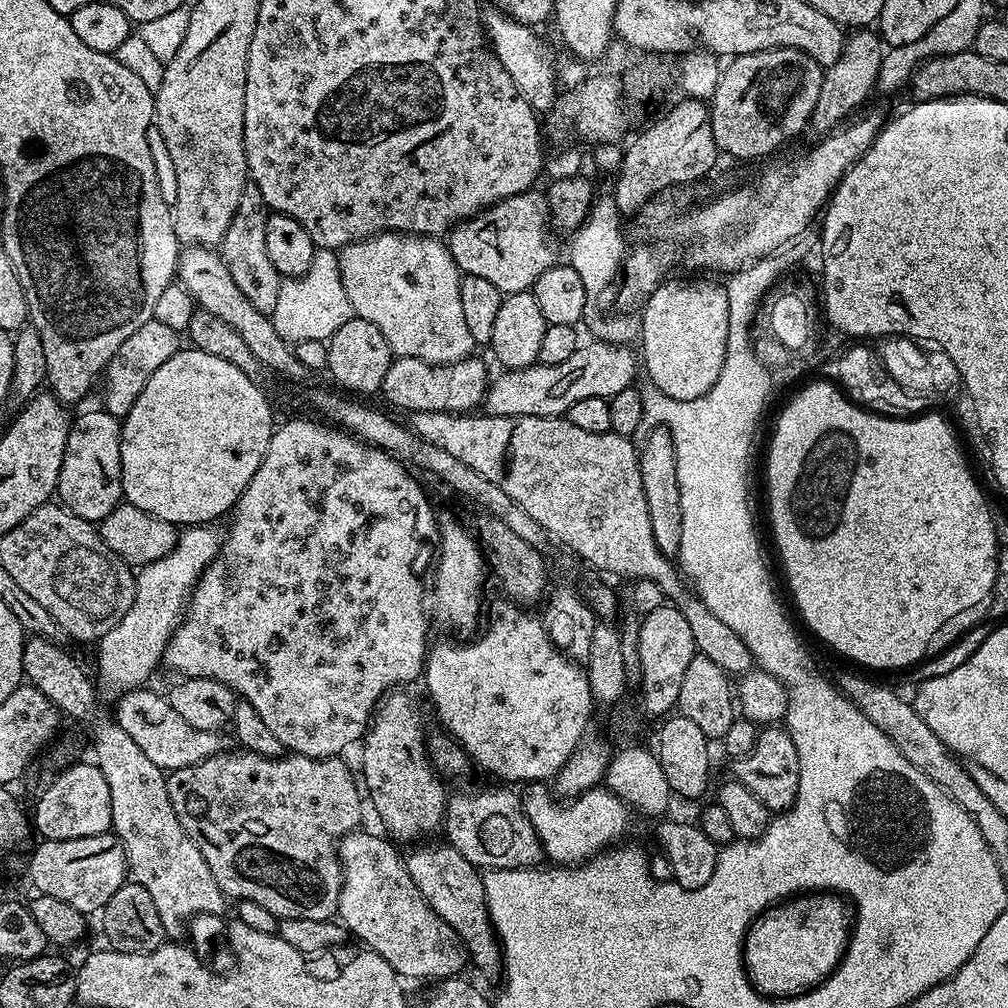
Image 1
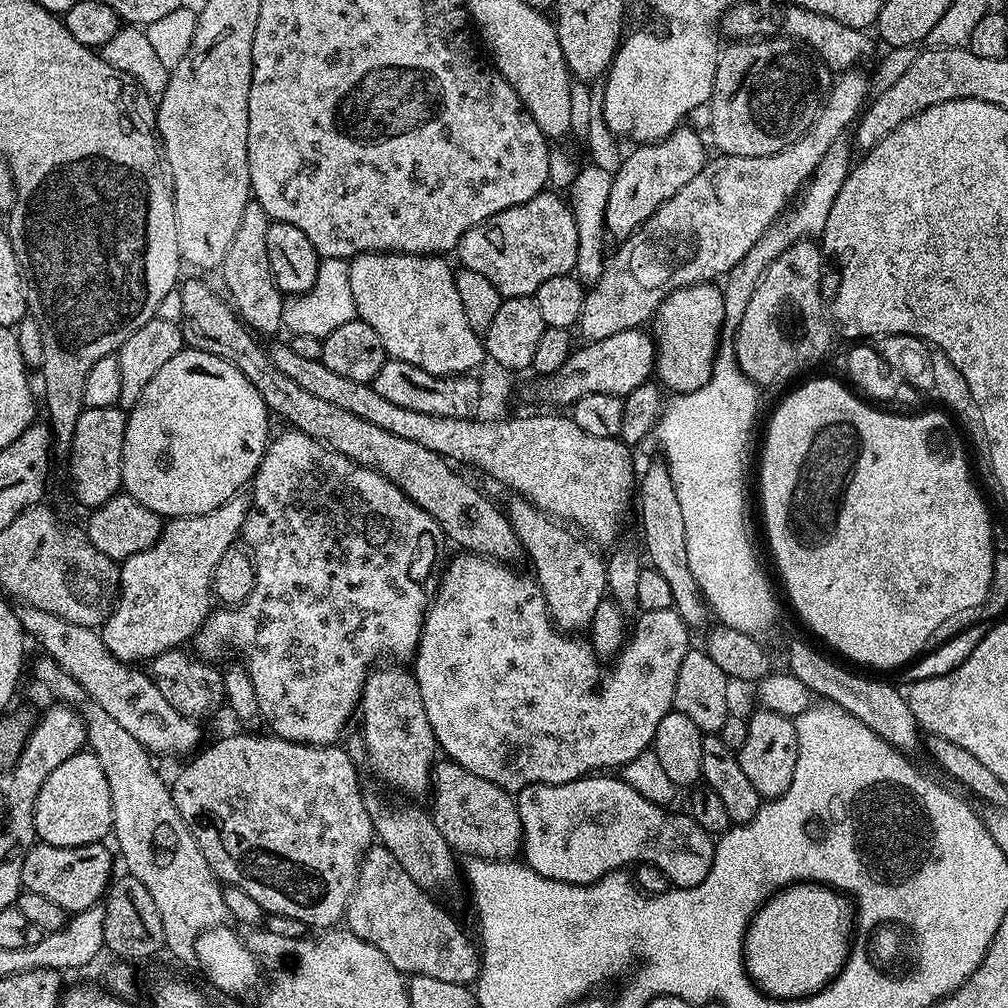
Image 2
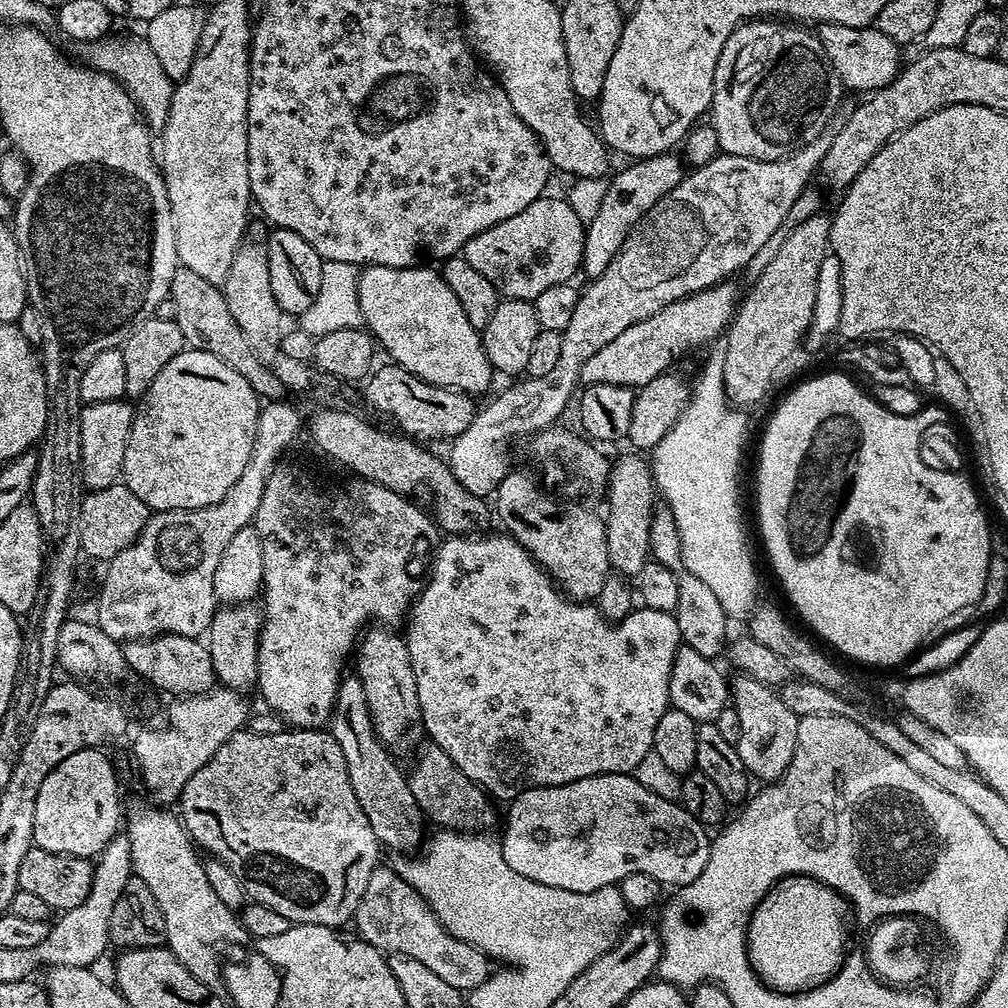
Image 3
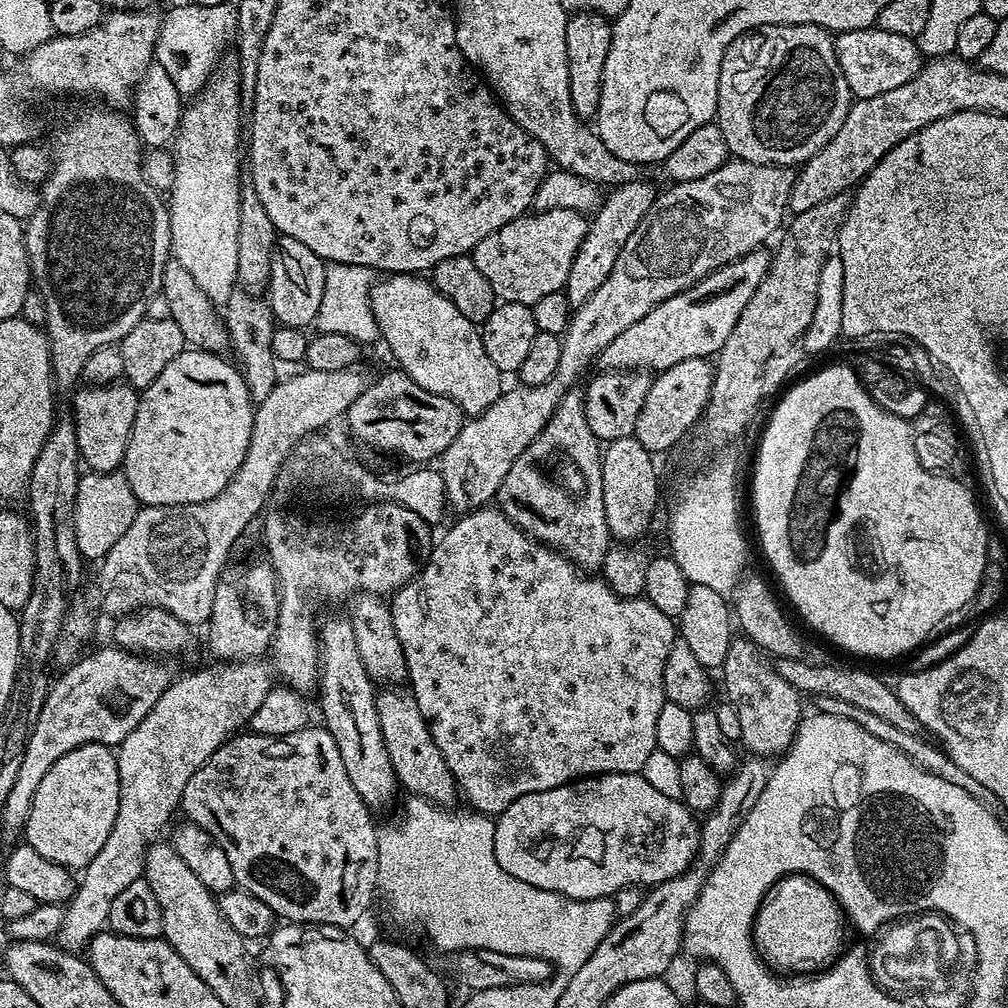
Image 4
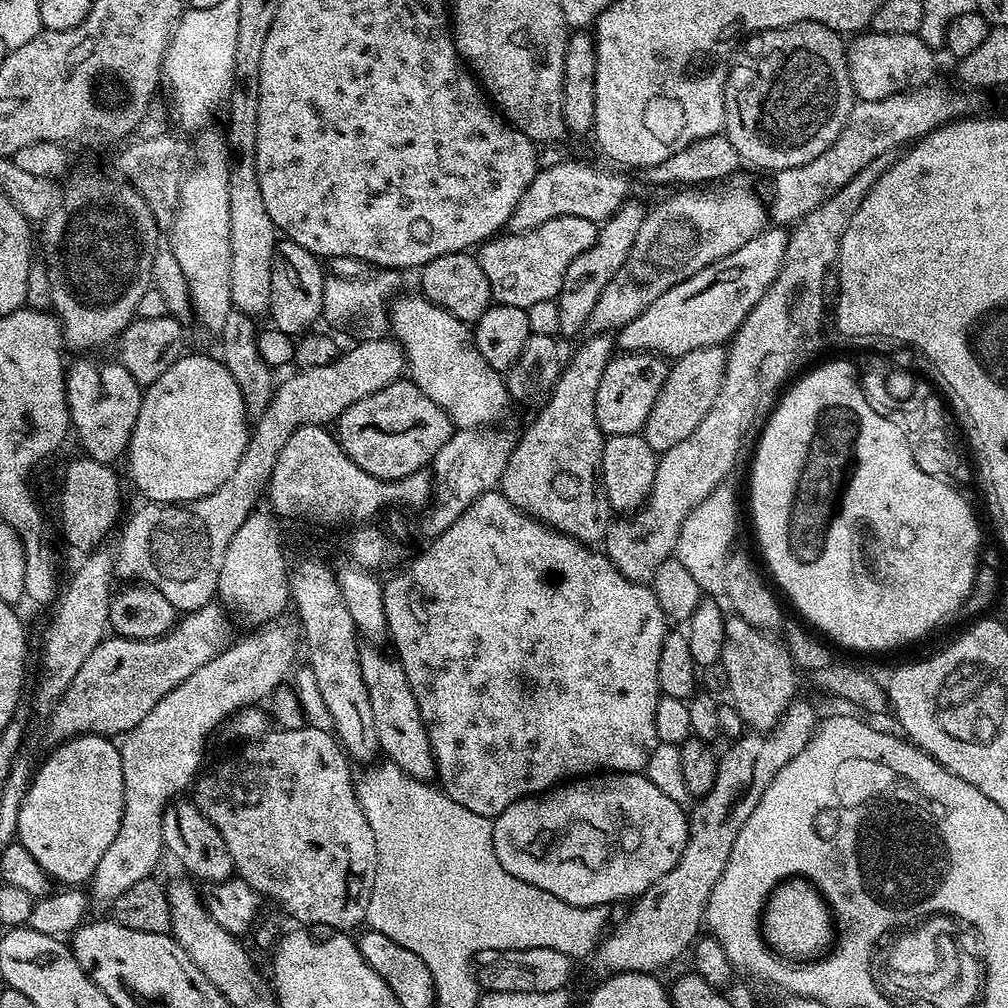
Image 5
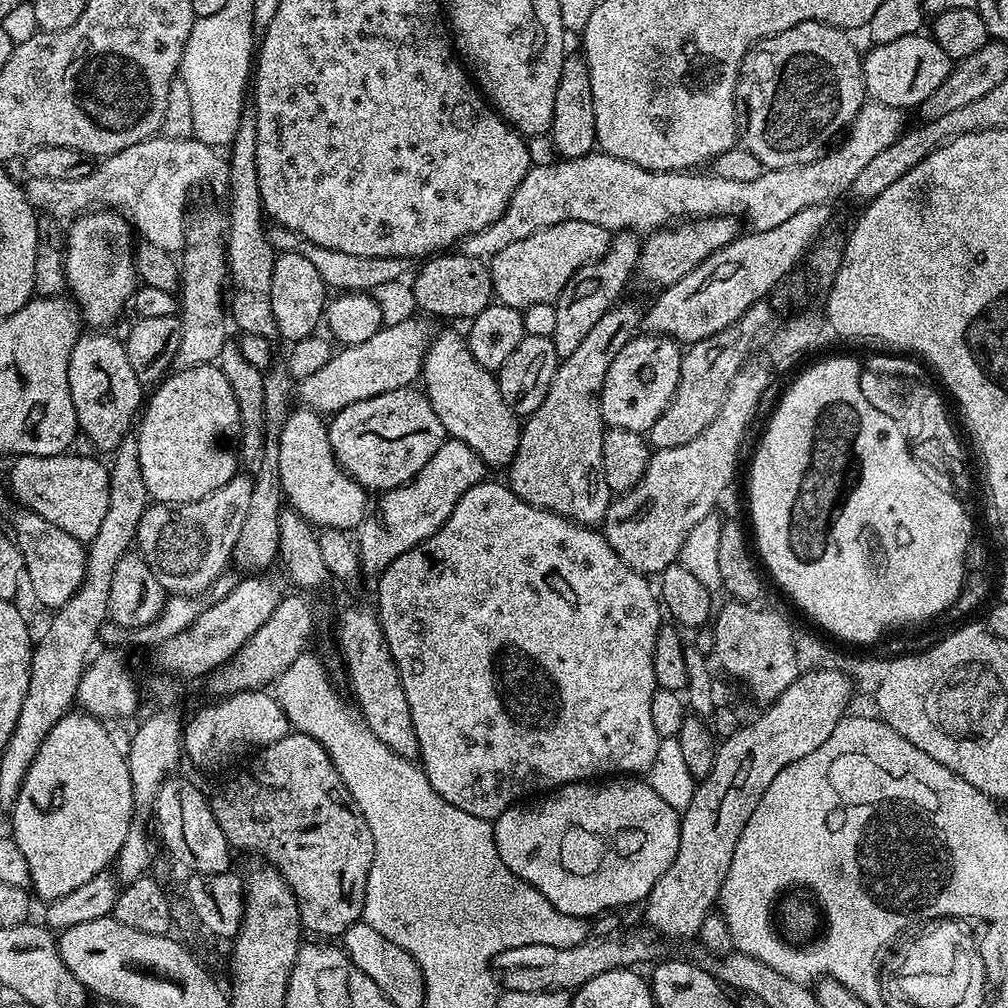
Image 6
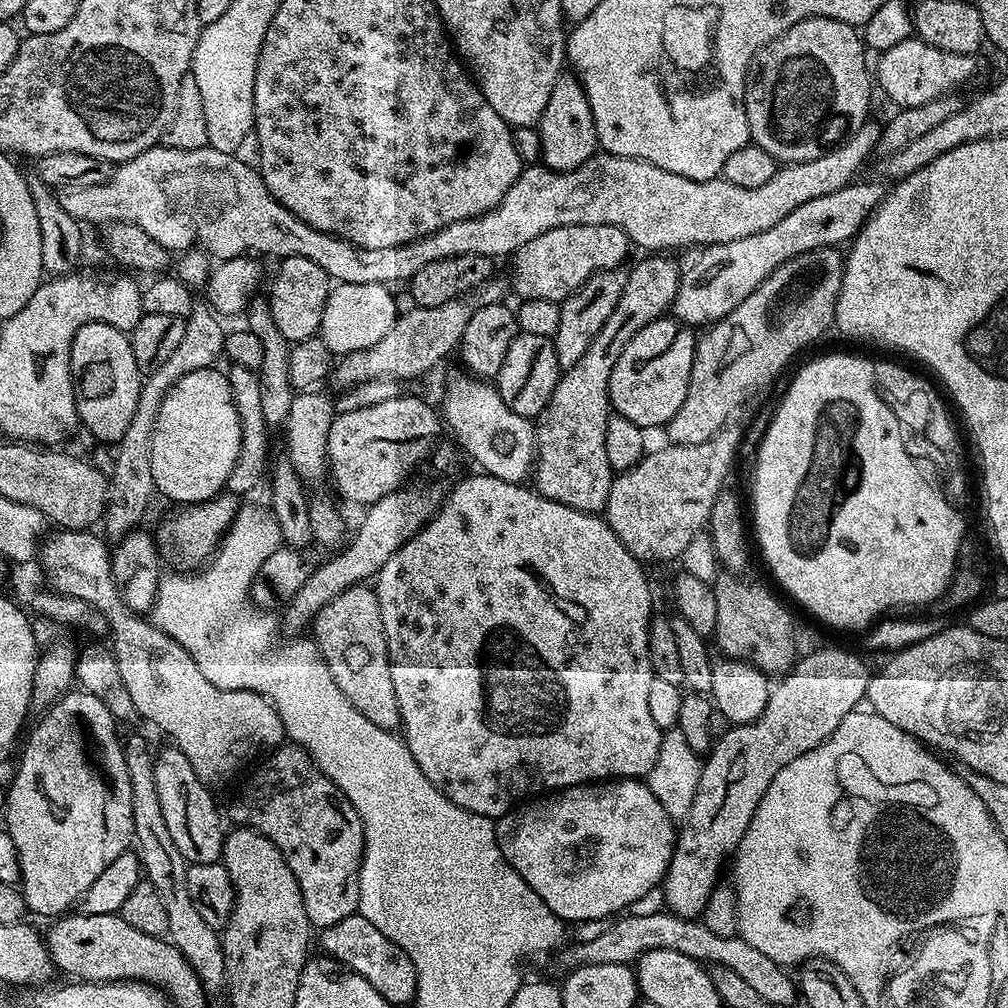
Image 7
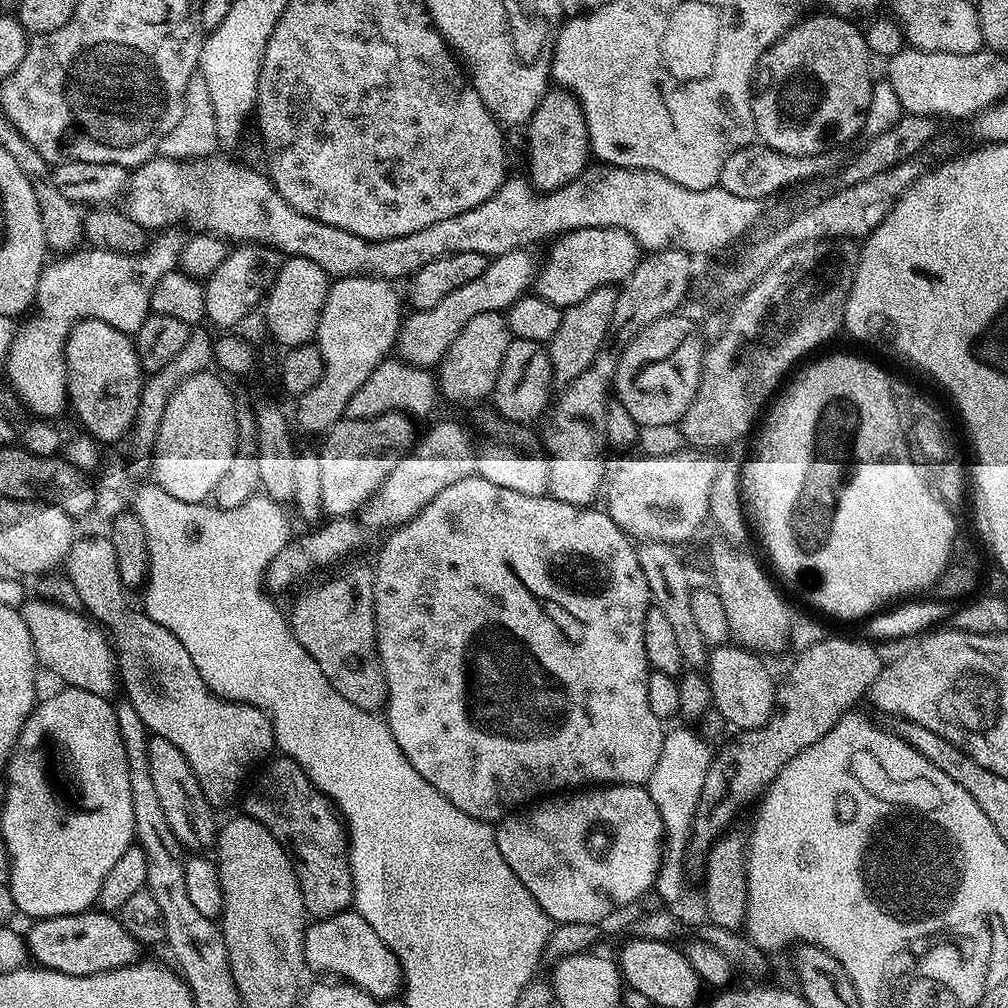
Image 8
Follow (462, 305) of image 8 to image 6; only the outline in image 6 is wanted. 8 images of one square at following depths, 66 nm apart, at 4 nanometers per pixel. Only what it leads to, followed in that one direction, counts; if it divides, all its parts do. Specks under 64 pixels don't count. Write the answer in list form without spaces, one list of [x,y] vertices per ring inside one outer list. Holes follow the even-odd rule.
[[[424,318],[384,324],[374,334],[374,338],[366,338],[366,342],[349,344],[333,351],[330,362],[326,362],[322,370],[299,381],[299,403],[305,408],[311,408],[313,412],[335,414],[354,402],[362,402],[390,390],[415,385],[421,379],[424,356],[434,335],[434,328],[427,324],[429,321],[420,319]]]

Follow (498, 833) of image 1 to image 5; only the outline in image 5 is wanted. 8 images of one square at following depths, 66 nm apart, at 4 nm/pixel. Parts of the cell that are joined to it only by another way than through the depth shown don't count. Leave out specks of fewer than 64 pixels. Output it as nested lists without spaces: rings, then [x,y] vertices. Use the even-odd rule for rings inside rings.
[[[361,647],[360,666],[362,682],[366,684],[370,696],[374,734],[378,734],[380,752],[388,755],[385,756],[387,763],[398,765],[406,774],[410,774],[410,778],[425,782],[435,781],[437,779],[436,759],[432,753],[424,719],[418,710],[418,702],[410,690],[406,670],[402,670],[399,660],[395,658],[387,660],[376,648],[379,647]]]

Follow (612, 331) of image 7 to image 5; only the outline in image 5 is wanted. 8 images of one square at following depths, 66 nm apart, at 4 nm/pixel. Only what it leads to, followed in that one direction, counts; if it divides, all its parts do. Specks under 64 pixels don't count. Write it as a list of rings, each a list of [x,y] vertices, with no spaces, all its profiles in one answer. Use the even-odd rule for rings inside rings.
[[[608,334],[589,335],[587,339],[585,344],[577,346],[576,353],[569,360],[567,357],[566,363],[561,367],[560,376],[556,379],[556,385],[539,405],[540,413],[529,422],[524,433],[519,433],[516,446],[506,462],[506,470],[502,470],[498,490],[521,512],[543,520],[548,527],[564,532],[578,542],[596,546],[608,533],[608,525],[614,516],[604,493],[603,478],[600,476],[606,437],[601,432],[598,418],[594,414],[598,382],[602,382],[602,370],[606,370],[609,360],[614,355],[614,340]]]

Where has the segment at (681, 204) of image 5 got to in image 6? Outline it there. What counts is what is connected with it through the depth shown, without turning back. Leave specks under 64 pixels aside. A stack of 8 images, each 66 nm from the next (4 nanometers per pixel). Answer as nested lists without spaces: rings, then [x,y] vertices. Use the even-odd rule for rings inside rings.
[[[706,216],[703,218],[692,218],[687,222],[679,223],[673,230],[657,230],[651,233],[641,245],[639,262],[637,264],[637,277],[646,282],[665,288],[672,285],[678,279],[690,274],[694,266],[698,266],[710,254],[722,250],[738,235],[737,217],[735,216]]]

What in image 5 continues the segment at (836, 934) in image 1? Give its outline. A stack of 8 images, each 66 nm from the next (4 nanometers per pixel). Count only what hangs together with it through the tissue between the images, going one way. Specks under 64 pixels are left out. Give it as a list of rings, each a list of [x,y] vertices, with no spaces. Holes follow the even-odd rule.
[[[804,882],[786,884],[776,892],[768,908],[766,928],[762,926],[762,938],[766,942],[767,952],[769,953],[774,946],[776,960],[791,967],[812,967],[812,964],[824,964],[825,960],[834,956],[834,950],[828,950],[828,936],[830,936],[830,928],[828,928],[824,908],[820,900],[812,894],[812,890],[804,886]]]

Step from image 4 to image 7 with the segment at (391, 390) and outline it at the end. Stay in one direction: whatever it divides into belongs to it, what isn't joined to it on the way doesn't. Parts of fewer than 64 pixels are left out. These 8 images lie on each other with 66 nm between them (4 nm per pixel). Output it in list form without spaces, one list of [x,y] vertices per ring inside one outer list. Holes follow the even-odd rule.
[[[399,394],[396,397],[390,398],[389,401],[378,402],[377,405],[370,405],[368,408],[360,408],[358,410],[351,410],[349,413],[336,414],[332,417],[332,425],[330,426],[330,434],[328,435],[328,472],[330,473],[330,480],[336,483],[336,488],[340,491],[340,496],[344,500],[349,500],[352,504],[361,504],[361,506],[367,506],[378,502],[378,498],[382,498],[386,494],[396,491],[405,483],[404,480],[424,459],[429,459],[430,453],[433,451],[434,445],[437,443],[436,435],[439,434],[441,428],[442,432],[442,420],[436,412],[427,404],[424,400],[419,400],[416,396],[406,396],[406,394]]]

